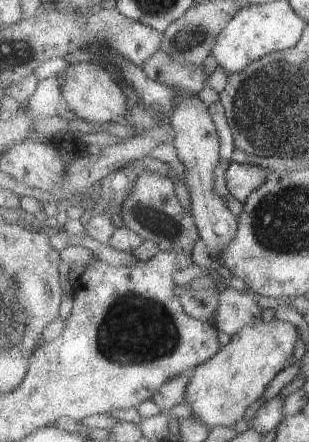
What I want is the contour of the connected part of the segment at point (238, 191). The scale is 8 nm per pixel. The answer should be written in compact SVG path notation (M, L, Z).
M230 163L225 173L230 197L244 204L255 189L266 183L270 172L260 165Z

